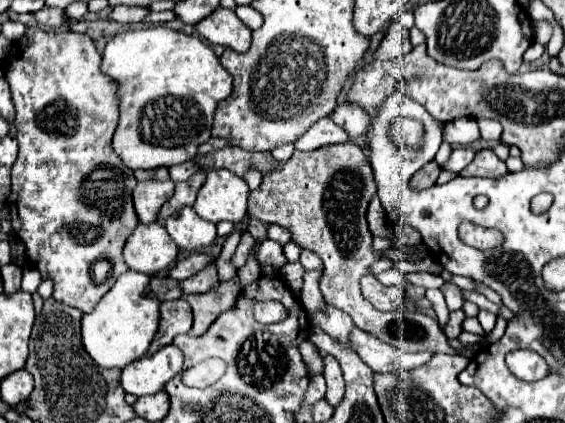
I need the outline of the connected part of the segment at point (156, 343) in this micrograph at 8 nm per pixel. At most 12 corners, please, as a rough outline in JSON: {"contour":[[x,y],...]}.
{"contour":[[185,298],[161,302],[159,332],[149,354],[187,334],[193,324]]}

